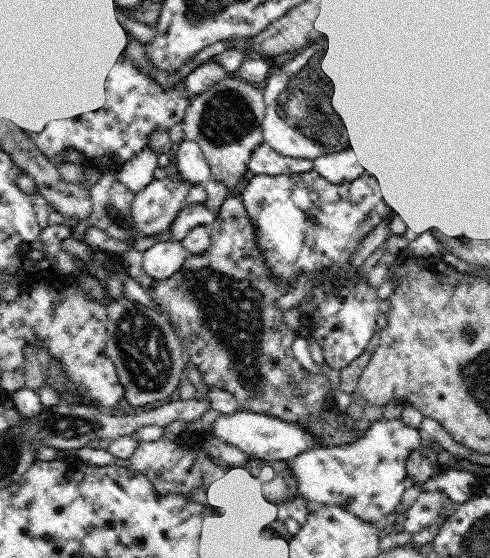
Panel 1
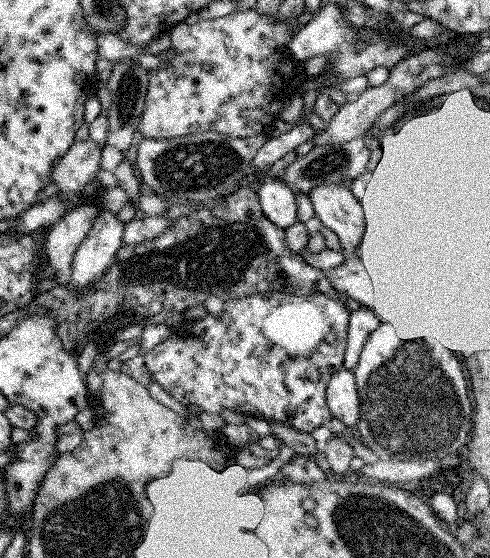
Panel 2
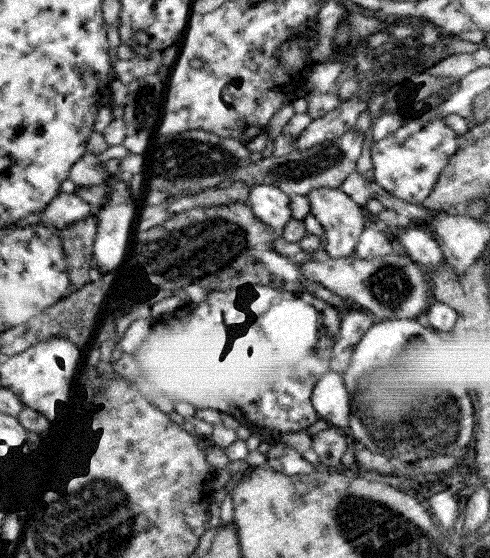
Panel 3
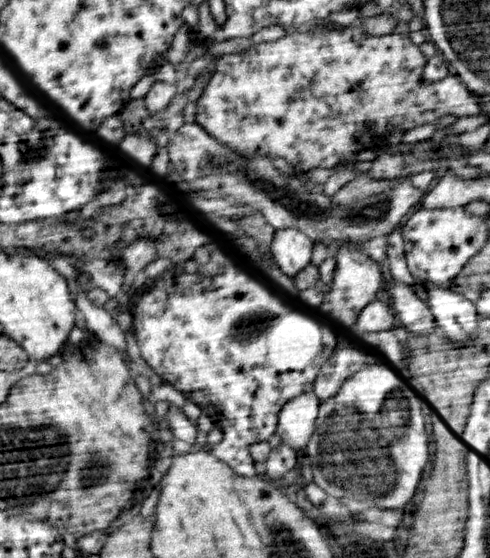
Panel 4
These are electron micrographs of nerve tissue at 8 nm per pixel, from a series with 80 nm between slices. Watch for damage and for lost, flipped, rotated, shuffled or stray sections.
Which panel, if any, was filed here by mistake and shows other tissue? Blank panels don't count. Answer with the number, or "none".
none

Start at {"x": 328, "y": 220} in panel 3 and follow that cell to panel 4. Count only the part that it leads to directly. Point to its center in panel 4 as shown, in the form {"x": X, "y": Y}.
{"x": 355, "y": 283}

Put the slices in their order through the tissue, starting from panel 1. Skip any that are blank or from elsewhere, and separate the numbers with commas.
1, 2, 3, 4

